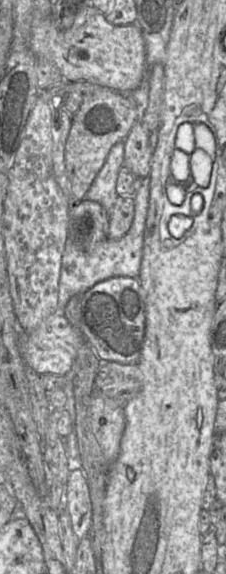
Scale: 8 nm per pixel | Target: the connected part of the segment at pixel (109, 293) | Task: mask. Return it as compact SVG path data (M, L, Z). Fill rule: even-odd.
M118 276L100 281L85 292L73 296L60 311L80 332L101 362L112 361L128 365L139 362L145 336L146 314L144 291L138 278Z

